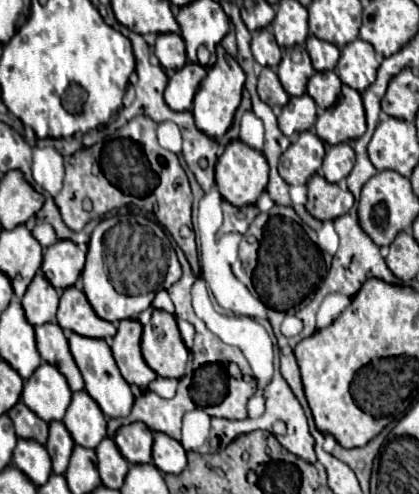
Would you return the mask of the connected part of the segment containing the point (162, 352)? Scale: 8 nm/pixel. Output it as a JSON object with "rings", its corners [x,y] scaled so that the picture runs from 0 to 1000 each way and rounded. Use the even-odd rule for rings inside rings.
{"rings":[[[365,628],[360,652],[341,664],[341,725],[360,749],[389,765],[432,765],[446,745],[451,709],[432,688],[418,640]]]}

